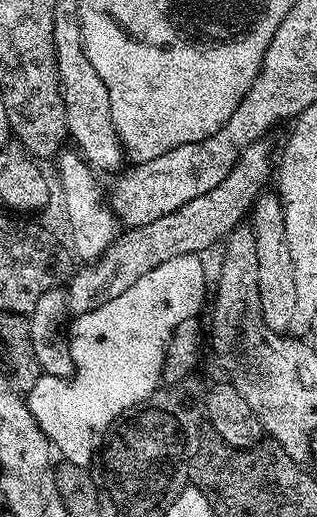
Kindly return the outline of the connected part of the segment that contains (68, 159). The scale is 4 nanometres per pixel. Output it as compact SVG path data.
M62 152L56 158L57 177L61 180L61 195L59 201L65 205L65 217L69 220L69 232L73 236L72 248L82 262L95 261L111 247L119 236L119 222L107 200L106 194L101 194L101 185L97 182L98 174L94 172L88 161L80 152Z

